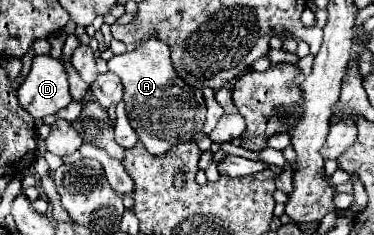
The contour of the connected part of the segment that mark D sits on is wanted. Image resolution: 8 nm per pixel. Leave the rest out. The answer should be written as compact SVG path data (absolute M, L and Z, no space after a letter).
M36 55L28 77L18 87L18 101L36 119L68 107L72 97L64 63L50 55Z

